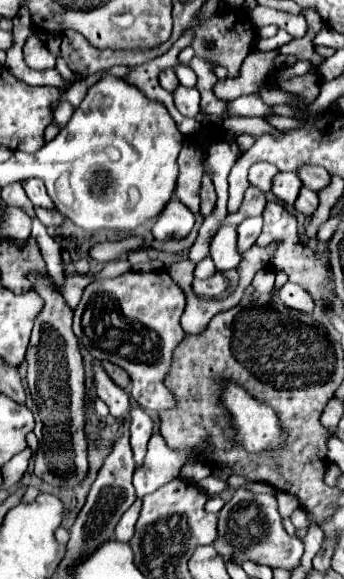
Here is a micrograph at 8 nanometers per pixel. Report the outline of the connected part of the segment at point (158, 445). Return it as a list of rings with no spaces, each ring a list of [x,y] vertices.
[[[154,432],[148,444],[148,454],[144,458],[144,464],[136,468],[134,472],[134,488],[136,496],[144,498],[146,494],[162,488],[170,480],[178,478],[182,464],[192,456],[192,452],[186,450],[172,450],[162,440],[160,432]]]

